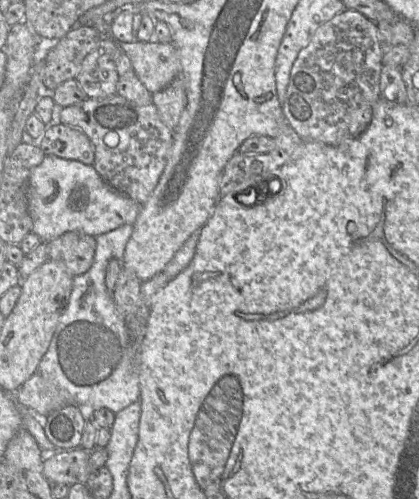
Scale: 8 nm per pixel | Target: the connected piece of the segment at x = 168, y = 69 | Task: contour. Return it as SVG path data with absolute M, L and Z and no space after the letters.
M157 41L120 43L129 57L133 71L145 88L154 94L181 75L178 52L173 43Z

